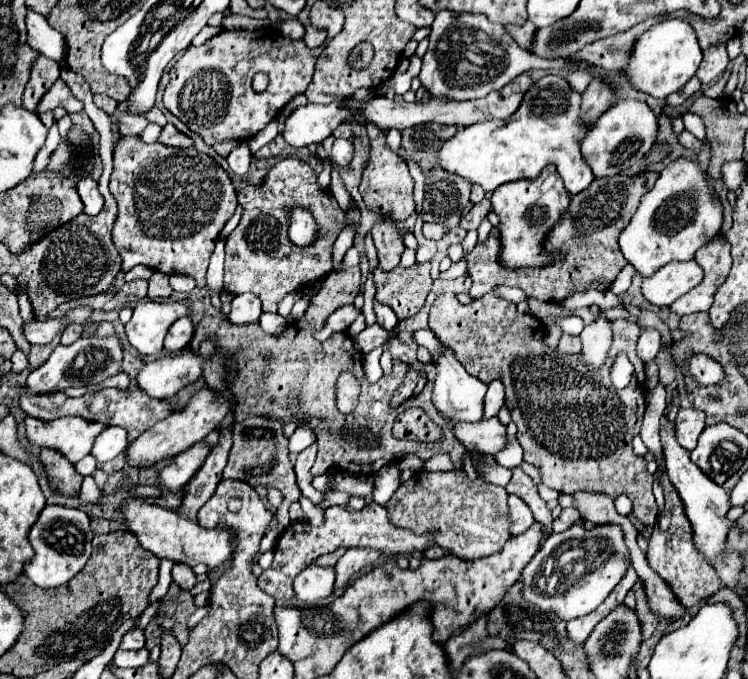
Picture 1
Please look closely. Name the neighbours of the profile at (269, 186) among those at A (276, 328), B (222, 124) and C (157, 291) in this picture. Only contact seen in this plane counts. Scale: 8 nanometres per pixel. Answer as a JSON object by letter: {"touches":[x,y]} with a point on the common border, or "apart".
{"A":{"touches":[269,312]},"B":"apart","C":"apart"}

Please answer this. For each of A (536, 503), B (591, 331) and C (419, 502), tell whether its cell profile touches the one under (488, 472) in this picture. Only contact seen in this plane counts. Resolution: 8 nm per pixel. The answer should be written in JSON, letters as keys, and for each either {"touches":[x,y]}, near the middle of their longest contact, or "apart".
{"A":{"touches":[510,478]},"B":"apart","C":{"touches":[491,483]}}

